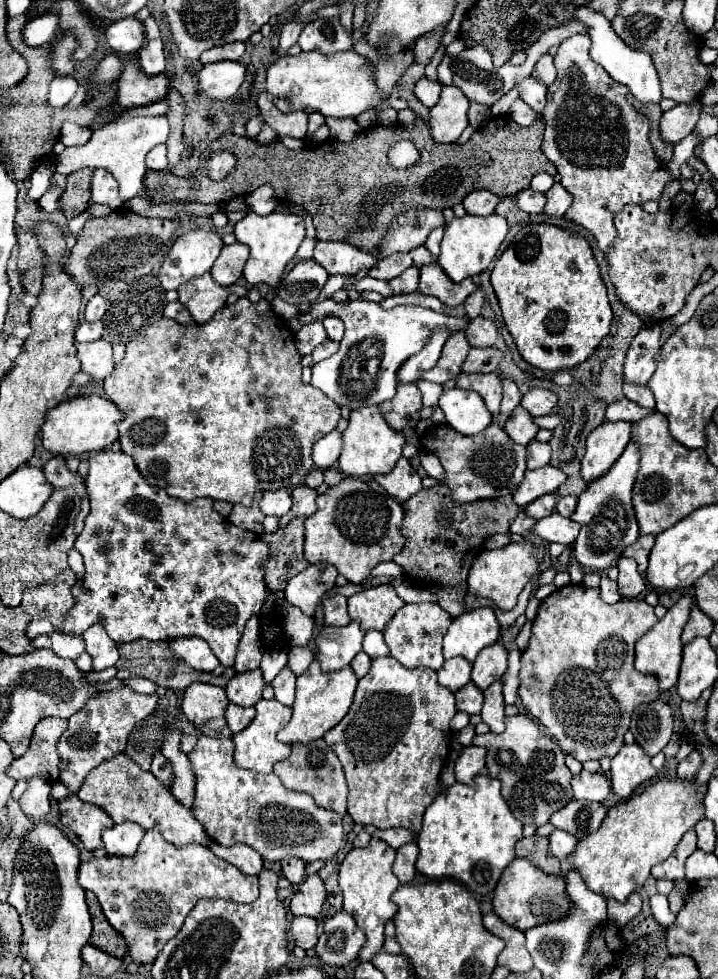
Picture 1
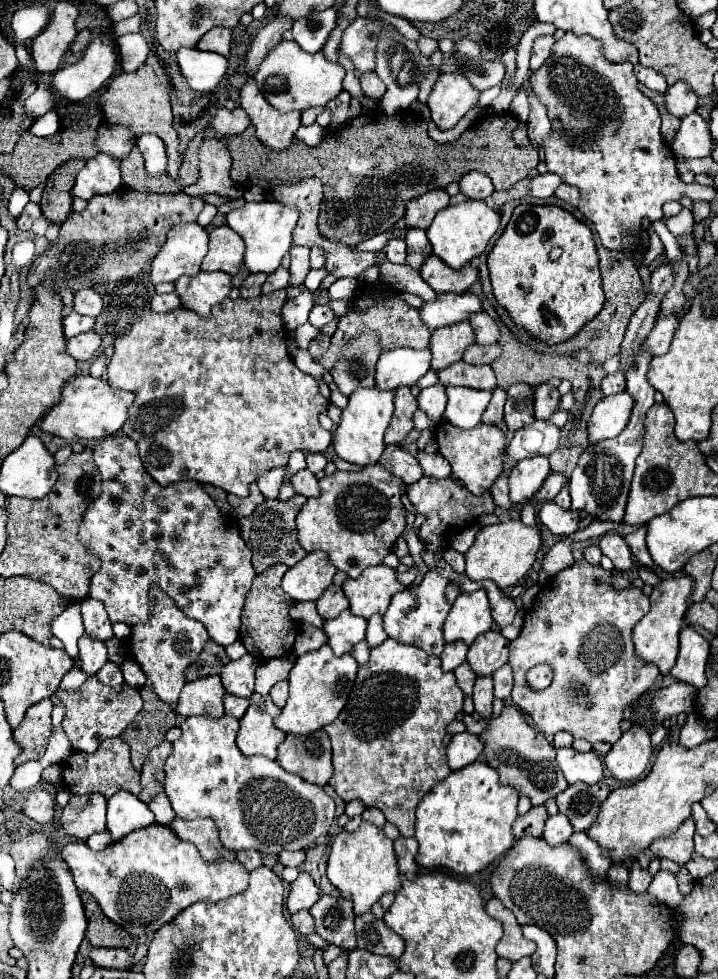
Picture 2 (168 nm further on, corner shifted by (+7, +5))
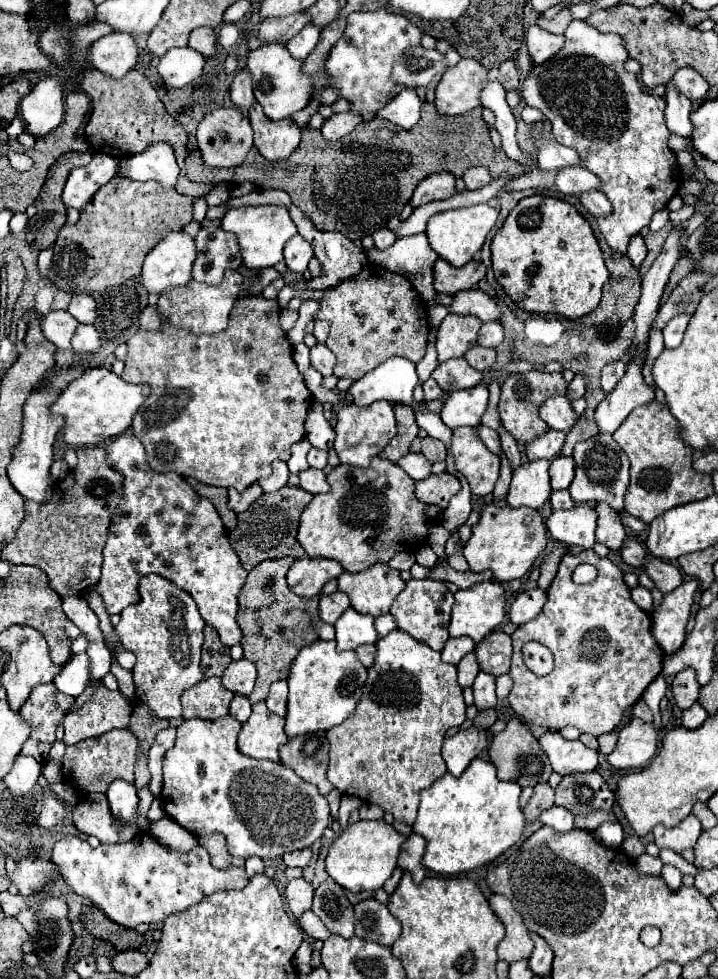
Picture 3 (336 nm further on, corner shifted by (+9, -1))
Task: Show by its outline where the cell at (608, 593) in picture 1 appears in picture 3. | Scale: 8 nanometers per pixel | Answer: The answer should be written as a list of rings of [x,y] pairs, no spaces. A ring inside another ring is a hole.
[[[576,504],[570,510],[554,510],[548,518],[546,526],[554,540],[564,544],[578,544],[590,550],[594,546],[594,530],[596,530],[596,510],[590,504]]]

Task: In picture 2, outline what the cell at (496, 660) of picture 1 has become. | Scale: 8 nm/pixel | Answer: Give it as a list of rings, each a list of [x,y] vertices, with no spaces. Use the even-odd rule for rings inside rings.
[[[486,632],[468,648],[468,664],[476,676],[488,676],[508,662],[508,640],[500,632]]]

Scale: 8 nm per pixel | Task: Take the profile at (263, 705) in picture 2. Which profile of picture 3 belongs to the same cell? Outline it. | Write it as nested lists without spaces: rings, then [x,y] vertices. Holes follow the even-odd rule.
[[[266,702],[252,706],[252,716],[242,724],[238,734],[238,750],[250,758],[280,762],[278,748],[288,742],[284,734],[284,718],[272,714]]]

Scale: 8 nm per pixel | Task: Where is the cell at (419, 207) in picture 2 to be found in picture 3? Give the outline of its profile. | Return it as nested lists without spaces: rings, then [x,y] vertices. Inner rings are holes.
[[[434,172],[434,174],[428,174],[414,190],[414,196],[410,200],[412,208],[418,208],[422,204],[428,204],[428,202],[434,202],[434,200],[444,200],[444,198],[450,198],[456,194],[456,178],[452,176],[452,172]]]

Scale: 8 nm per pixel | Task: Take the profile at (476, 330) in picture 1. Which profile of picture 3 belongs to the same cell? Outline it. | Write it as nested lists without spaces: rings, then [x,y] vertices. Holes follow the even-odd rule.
[[[486,322],[480,328],[480,336],[478,336],[478,344],[486,346],[486,348],[496,348],[504,338],[504,330],[500,322]]]

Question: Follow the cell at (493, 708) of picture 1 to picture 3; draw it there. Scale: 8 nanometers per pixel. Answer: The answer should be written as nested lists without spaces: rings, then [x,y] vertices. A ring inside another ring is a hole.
[[[482,672],[476,676],[474,680],[474,704],[478,710],[486,710],[486,708],[494,708],[496,706],[496,678],[492,678],[492,674]]]

